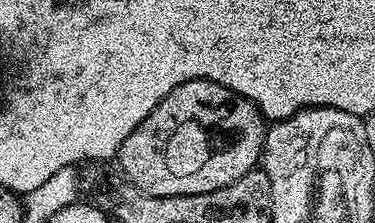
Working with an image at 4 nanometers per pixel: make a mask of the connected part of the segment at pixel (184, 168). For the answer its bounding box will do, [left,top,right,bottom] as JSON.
[116,80,267,196]

